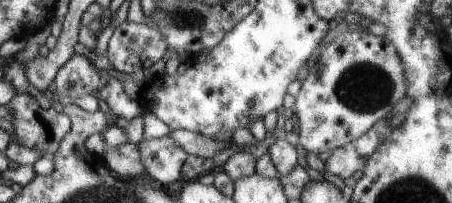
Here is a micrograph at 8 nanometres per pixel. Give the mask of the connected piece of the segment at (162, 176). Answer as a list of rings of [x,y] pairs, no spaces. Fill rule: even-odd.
[[[170,136],[145,138],[137,145],[137,149],[146,173],[159,185],[181,180],[181,169],[188,154]]]

